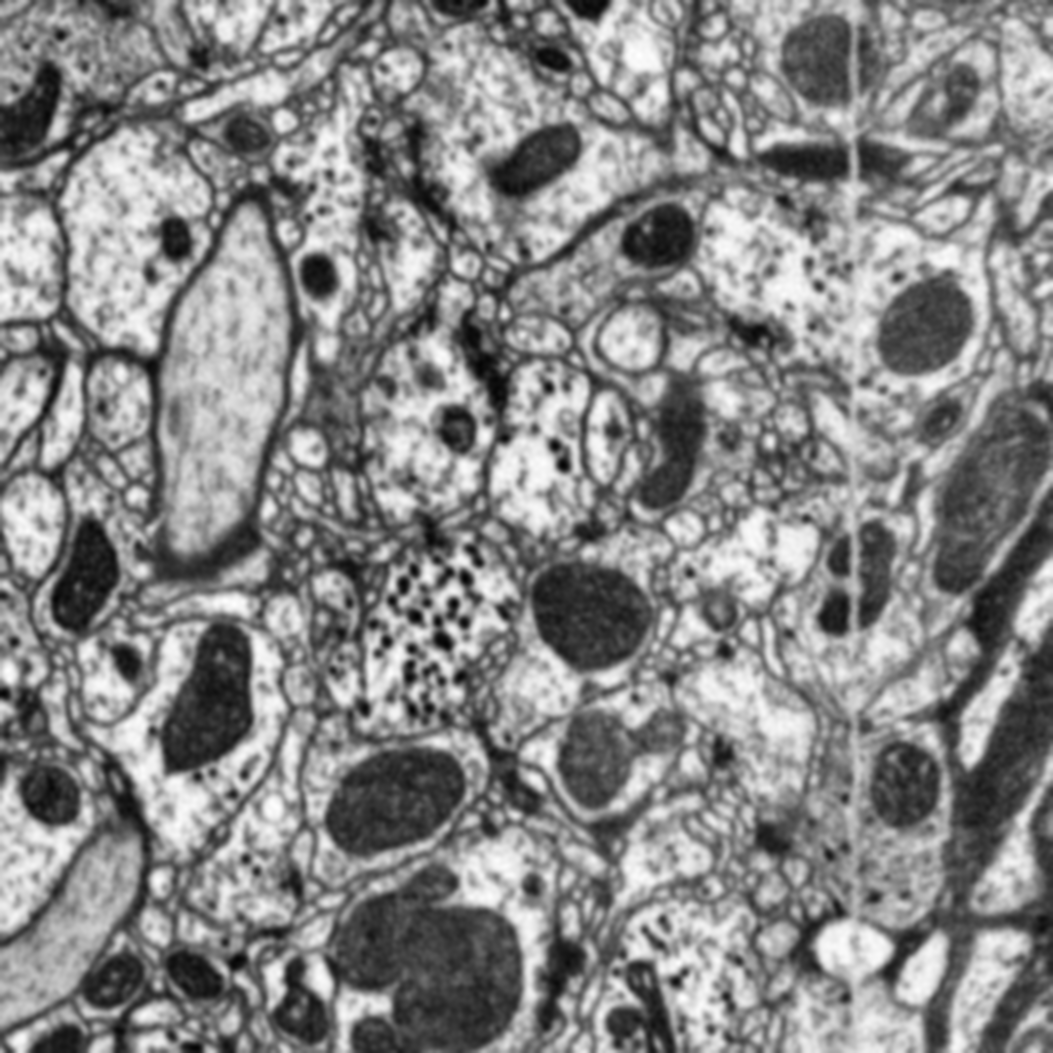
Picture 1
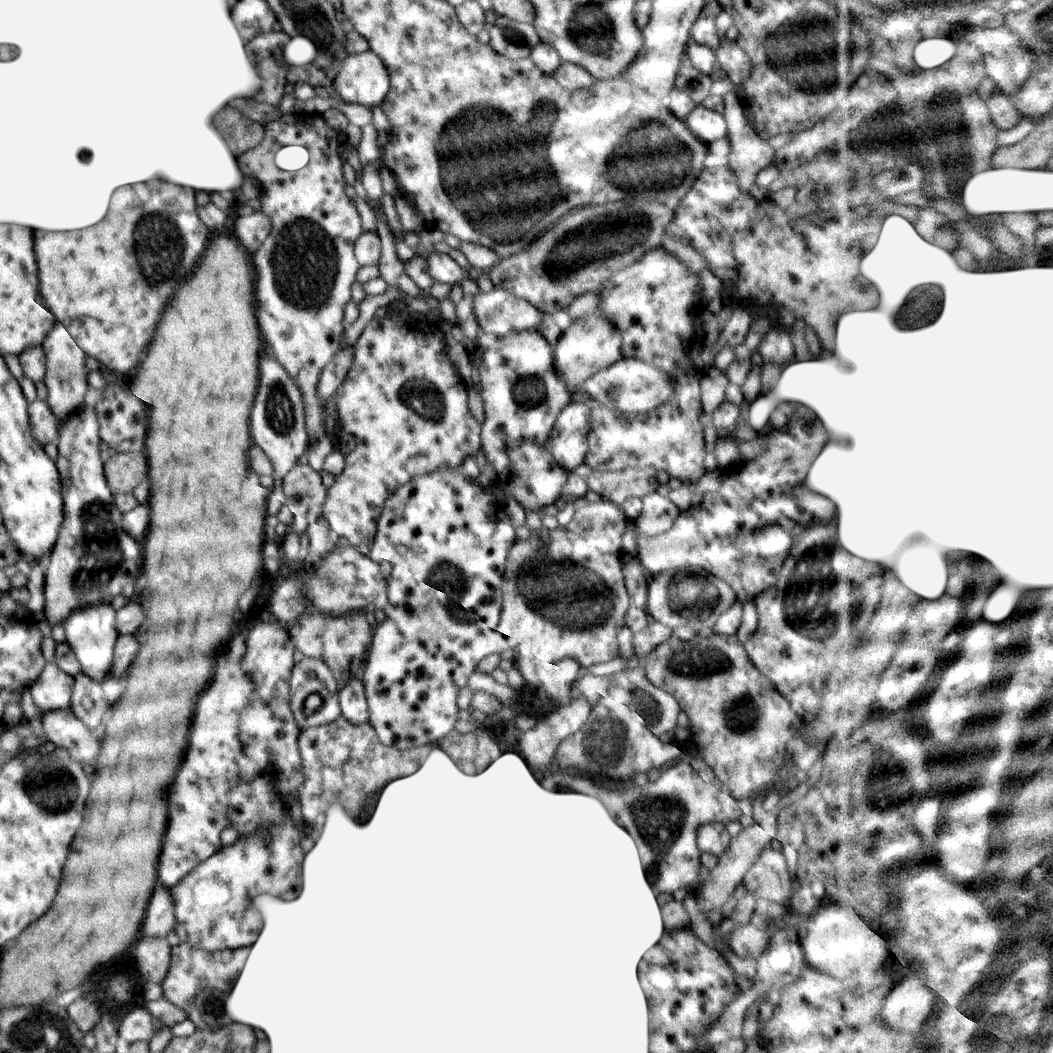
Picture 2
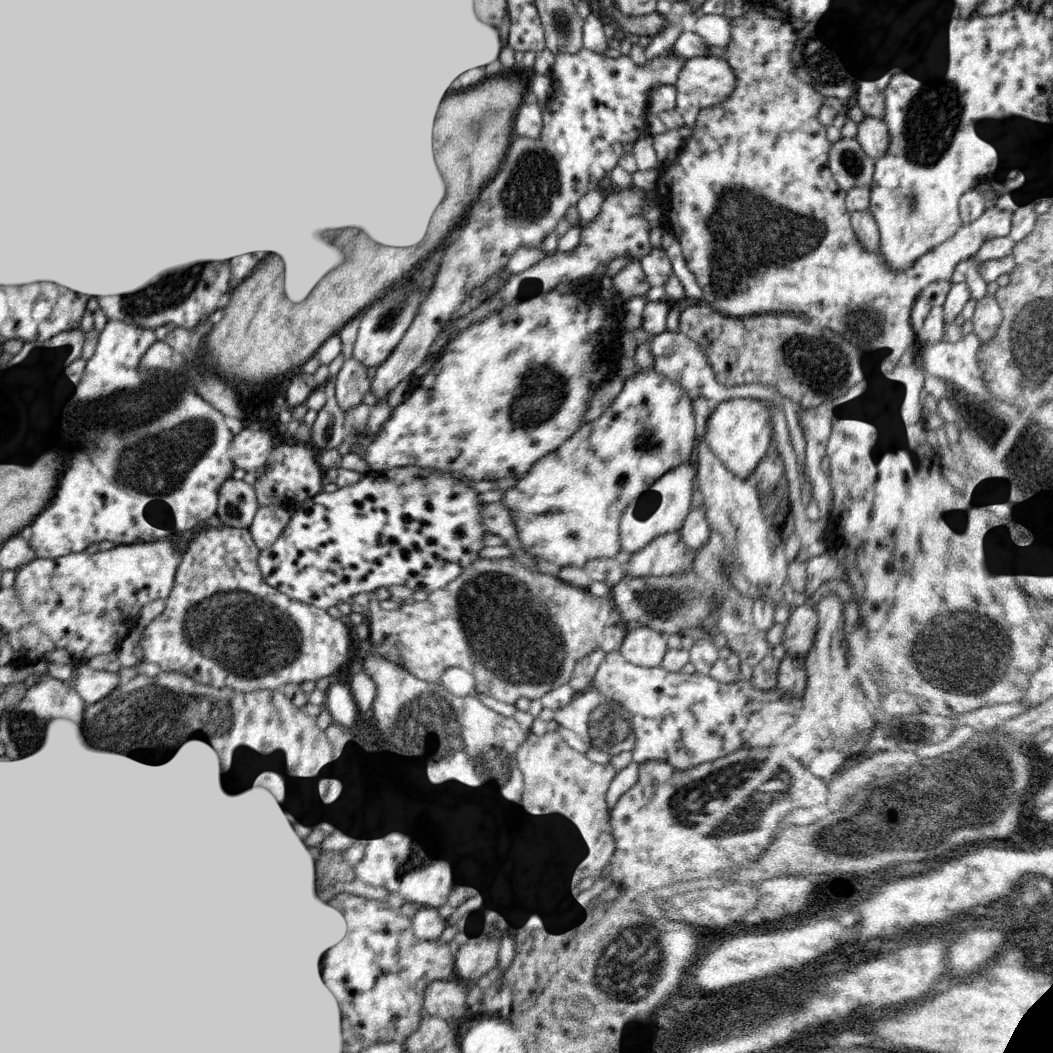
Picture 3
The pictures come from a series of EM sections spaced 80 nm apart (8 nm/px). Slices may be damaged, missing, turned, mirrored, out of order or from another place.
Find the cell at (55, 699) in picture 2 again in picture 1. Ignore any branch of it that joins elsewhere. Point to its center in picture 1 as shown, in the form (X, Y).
(53, 697)

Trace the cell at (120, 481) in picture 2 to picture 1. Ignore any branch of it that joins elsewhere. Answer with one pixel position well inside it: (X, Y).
(137, 460)

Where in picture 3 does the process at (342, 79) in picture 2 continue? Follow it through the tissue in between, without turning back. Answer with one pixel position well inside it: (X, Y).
(705, 82)

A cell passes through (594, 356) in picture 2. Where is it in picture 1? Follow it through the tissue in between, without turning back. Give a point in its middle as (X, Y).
(633, 340)

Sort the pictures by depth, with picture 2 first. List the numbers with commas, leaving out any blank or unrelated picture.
2, 3, 1

